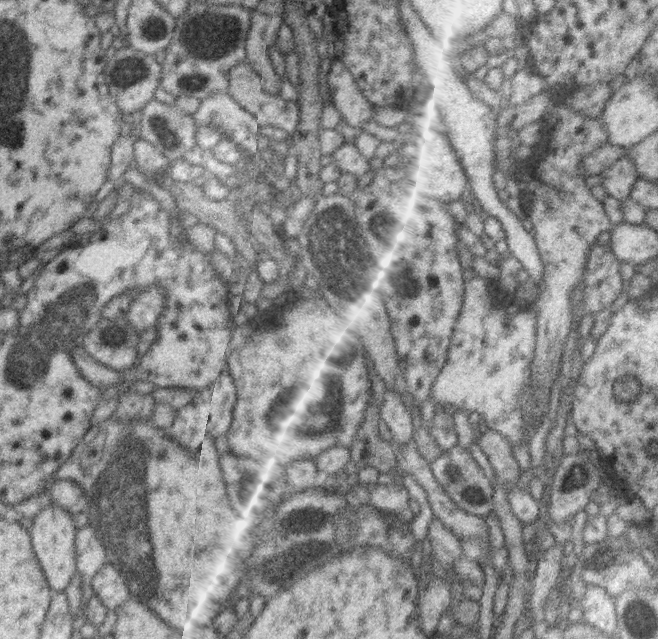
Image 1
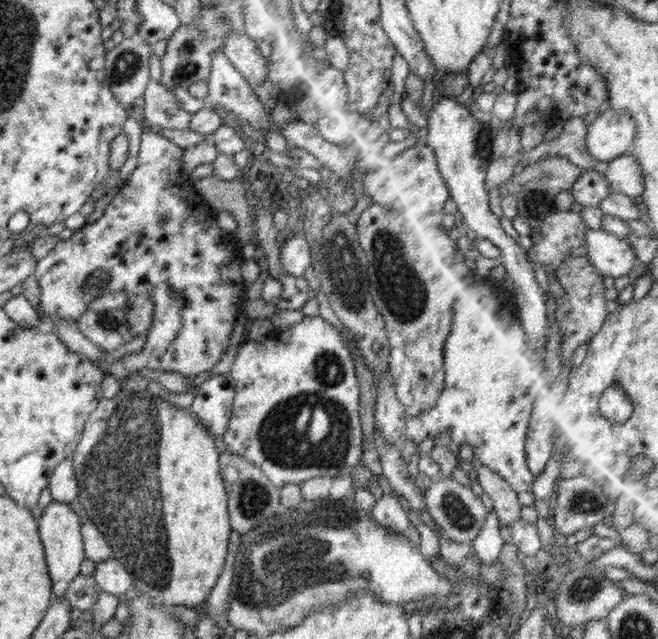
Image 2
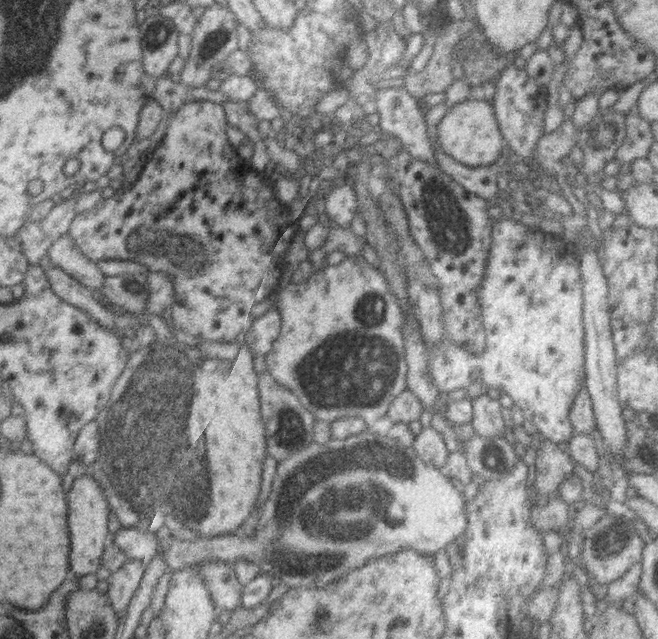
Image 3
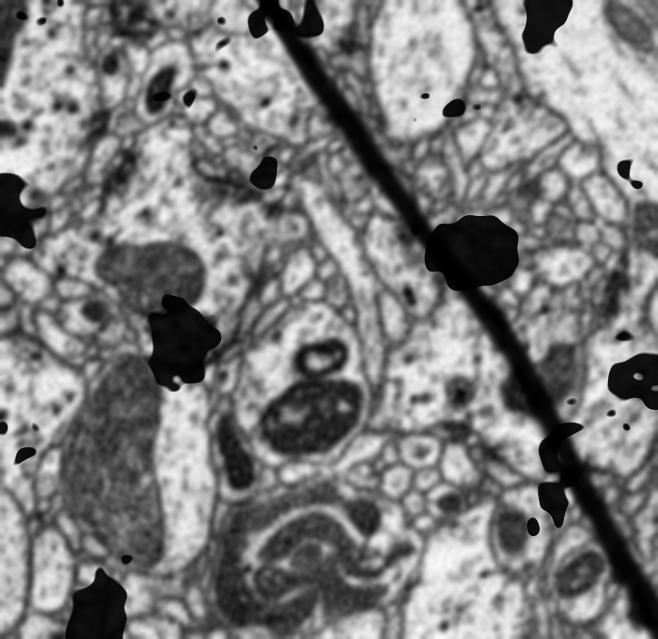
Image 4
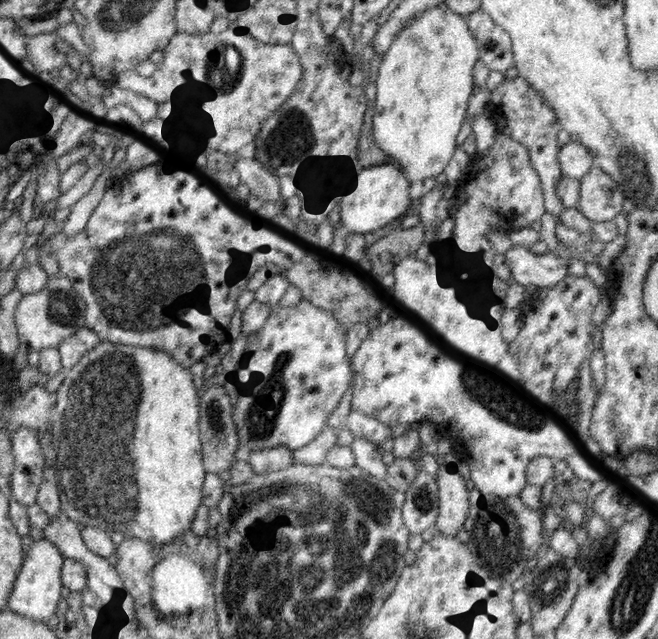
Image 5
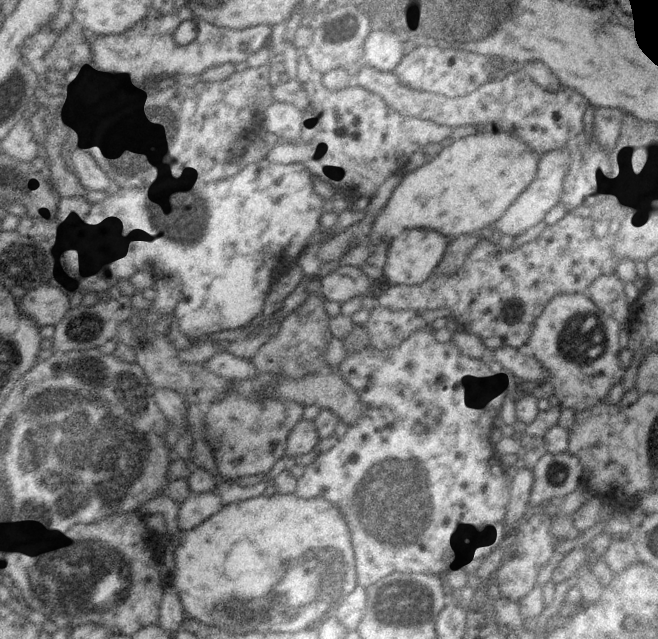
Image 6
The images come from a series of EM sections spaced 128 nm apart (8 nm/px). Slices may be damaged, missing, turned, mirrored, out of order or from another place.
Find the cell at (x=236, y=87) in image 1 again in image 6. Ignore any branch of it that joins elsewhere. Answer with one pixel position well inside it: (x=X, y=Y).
(x=657, y=373)

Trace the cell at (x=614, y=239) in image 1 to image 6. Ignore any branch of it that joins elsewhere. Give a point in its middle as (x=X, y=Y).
(x=283, y=118)

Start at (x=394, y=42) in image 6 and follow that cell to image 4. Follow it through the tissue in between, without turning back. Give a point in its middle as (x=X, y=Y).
(x=579, y=161)

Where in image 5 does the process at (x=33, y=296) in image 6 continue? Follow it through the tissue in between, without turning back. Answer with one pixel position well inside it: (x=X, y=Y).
(x=454, y=511)

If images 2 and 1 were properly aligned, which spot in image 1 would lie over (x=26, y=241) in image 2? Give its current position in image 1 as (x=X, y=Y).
(x=16, y=257)

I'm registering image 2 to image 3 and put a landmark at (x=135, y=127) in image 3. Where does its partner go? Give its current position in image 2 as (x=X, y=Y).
(x=95, y=164)

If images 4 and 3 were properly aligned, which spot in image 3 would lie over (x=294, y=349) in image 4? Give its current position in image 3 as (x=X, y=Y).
(x=333, y=302)

